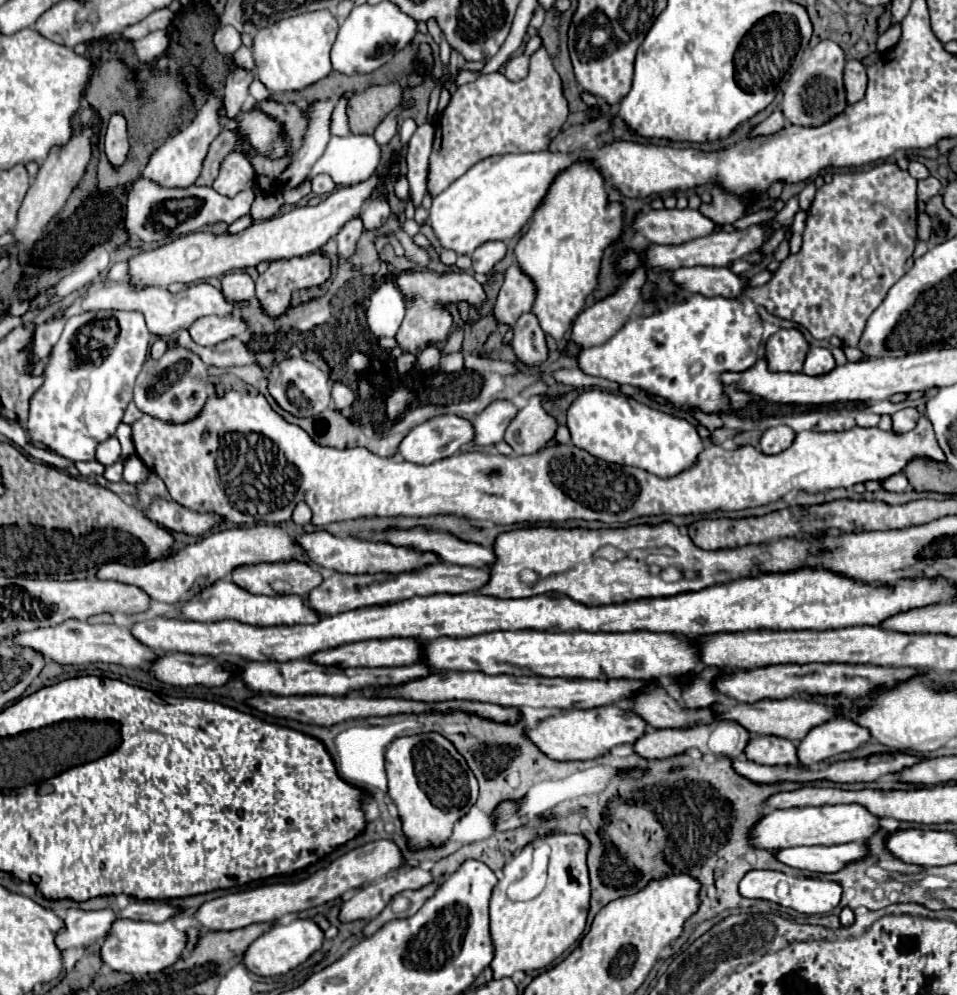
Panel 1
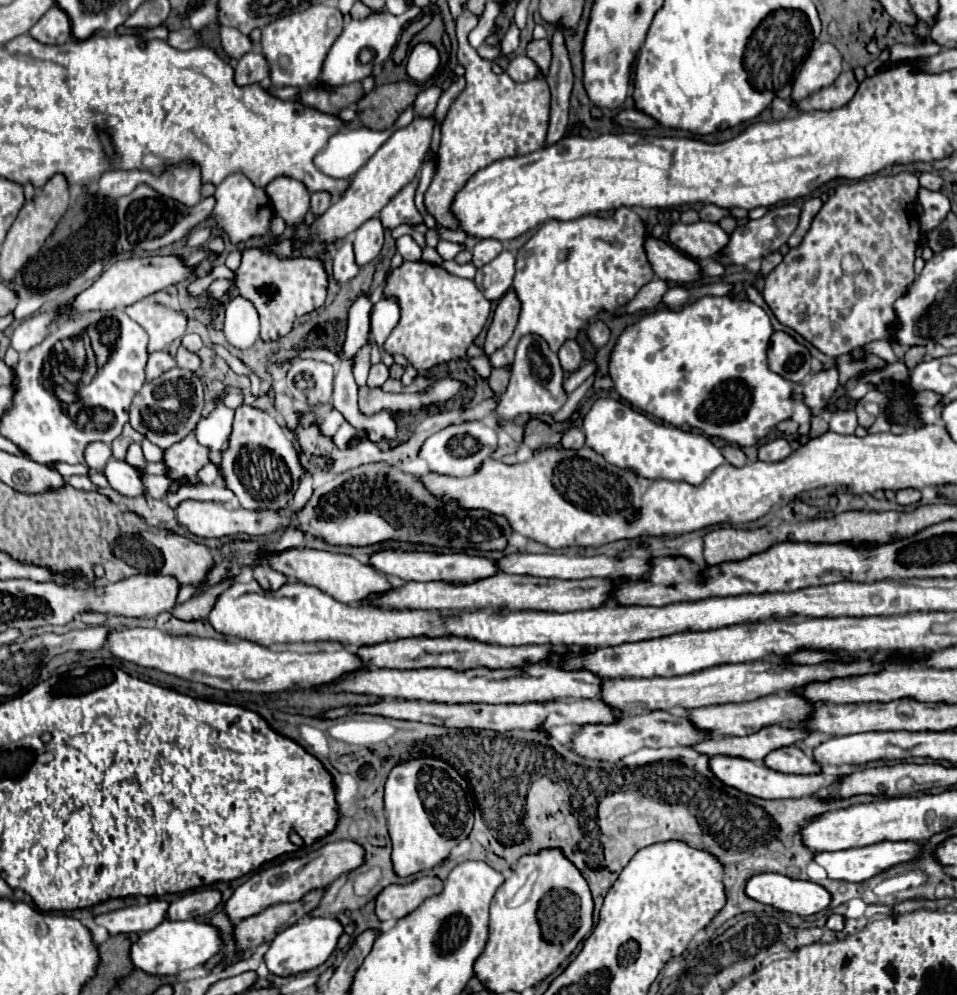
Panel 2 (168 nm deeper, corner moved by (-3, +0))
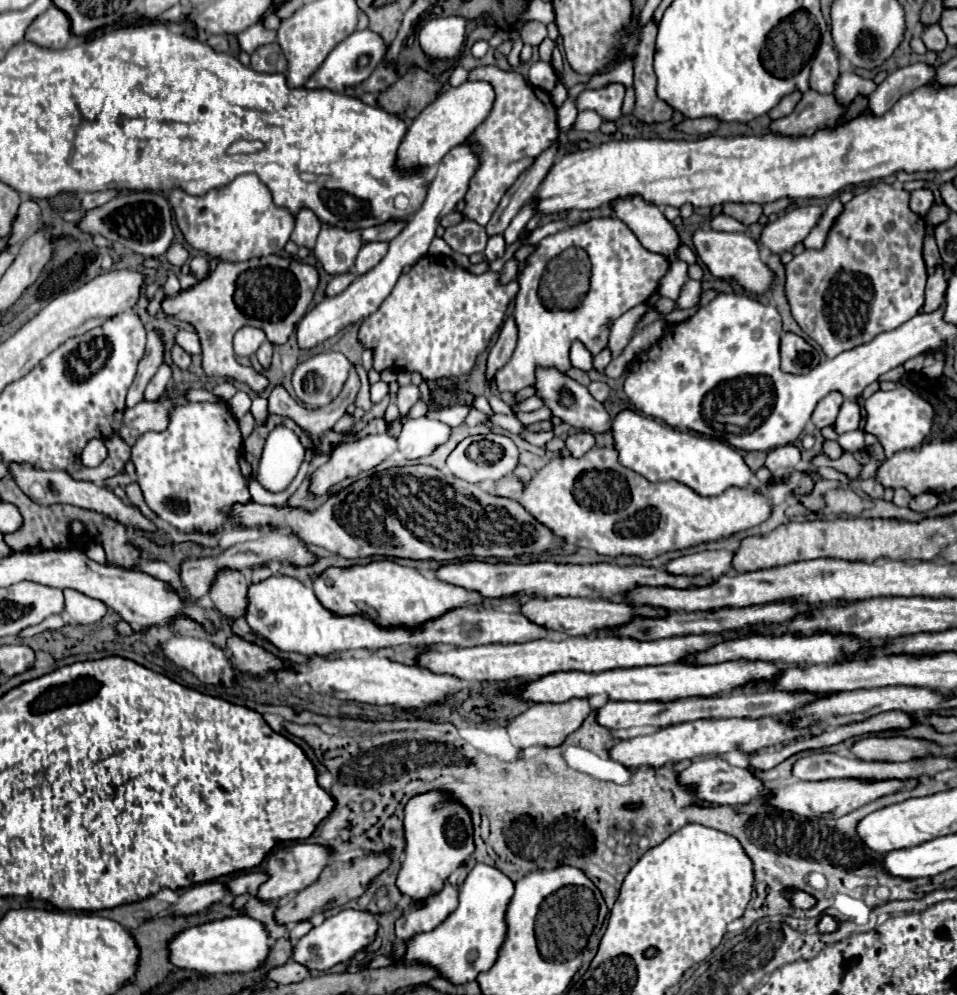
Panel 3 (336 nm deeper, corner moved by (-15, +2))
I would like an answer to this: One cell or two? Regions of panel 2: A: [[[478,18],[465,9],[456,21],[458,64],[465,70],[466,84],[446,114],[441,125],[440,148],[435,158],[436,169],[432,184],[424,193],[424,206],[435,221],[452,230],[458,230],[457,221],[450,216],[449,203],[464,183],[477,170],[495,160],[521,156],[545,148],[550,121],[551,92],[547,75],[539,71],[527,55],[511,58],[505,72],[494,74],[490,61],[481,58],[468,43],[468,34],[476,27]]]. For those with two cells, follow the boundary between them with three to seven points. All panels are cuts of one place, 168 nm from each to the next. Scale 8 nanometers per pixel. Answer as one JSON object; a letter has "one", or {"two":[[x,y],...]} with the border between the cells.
{"A":{"two":[[539,71],[527,81],[515,81],[504,72]]}}

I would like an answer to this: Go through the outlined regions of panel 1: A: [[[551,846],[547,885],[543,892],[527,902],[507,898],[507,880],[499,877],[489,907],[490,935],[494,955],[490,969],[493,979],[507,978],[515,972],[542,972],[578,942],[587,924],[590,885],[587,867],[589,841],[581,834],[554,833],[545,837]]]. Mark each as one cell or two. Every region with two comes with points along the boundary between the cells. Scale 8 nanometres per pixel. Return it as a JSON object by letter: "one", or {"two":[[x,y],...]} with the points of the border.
{"A":"one"}

